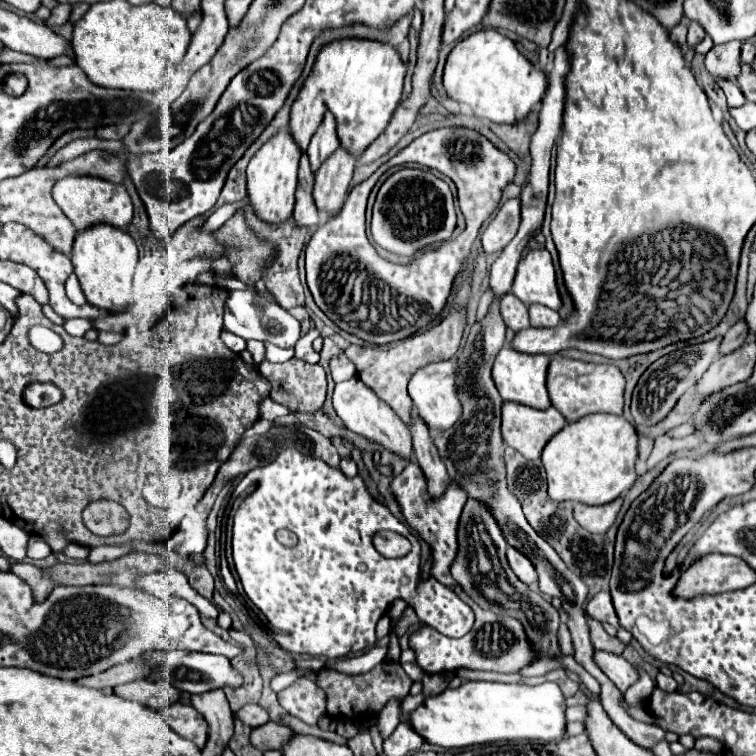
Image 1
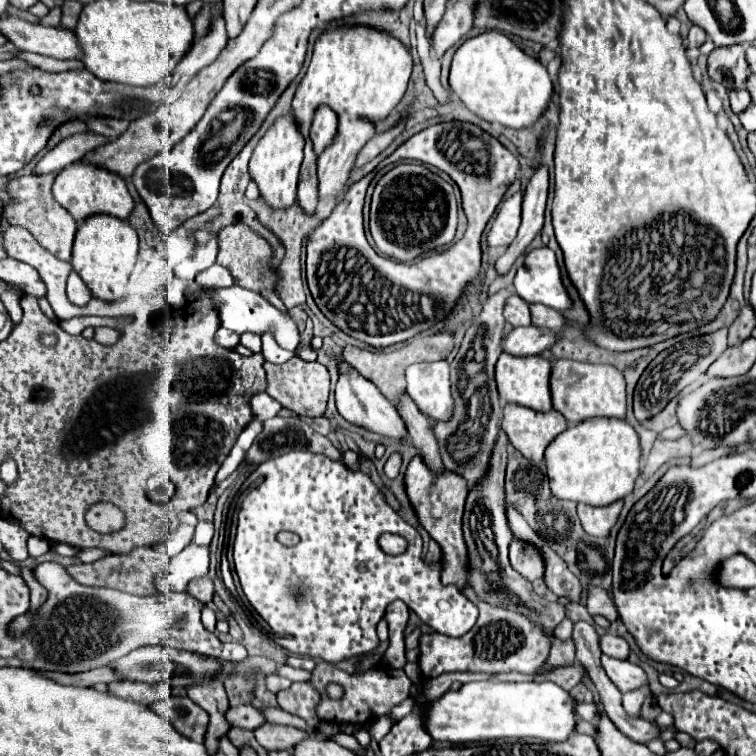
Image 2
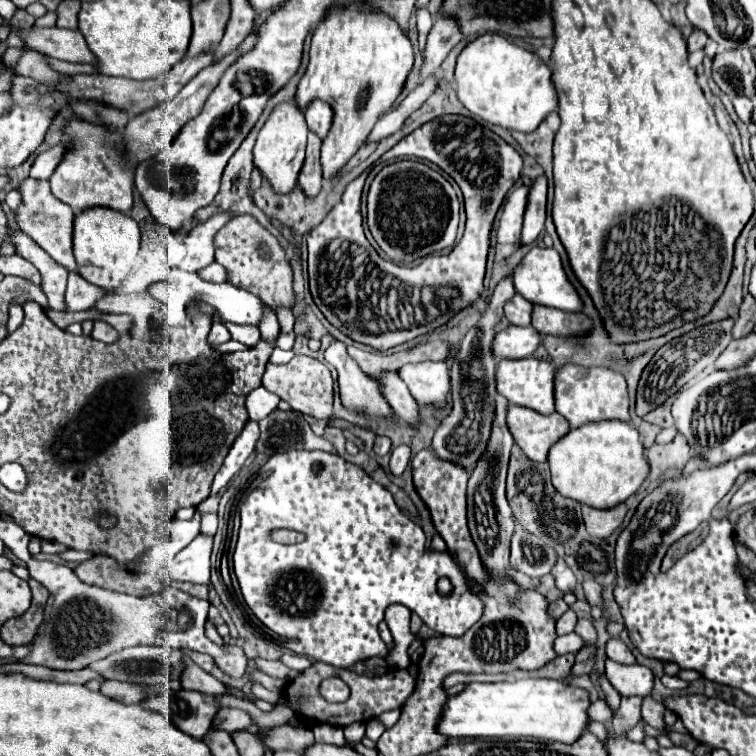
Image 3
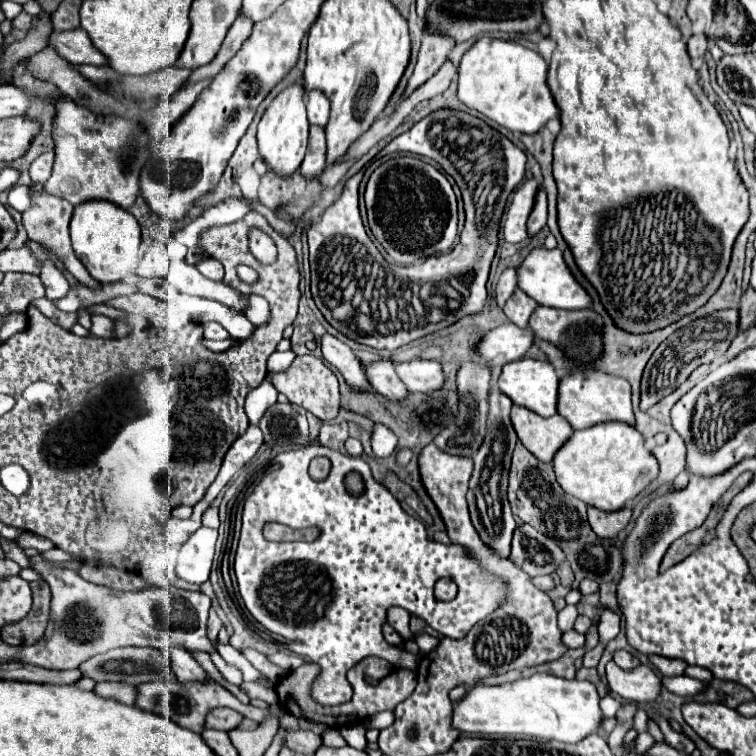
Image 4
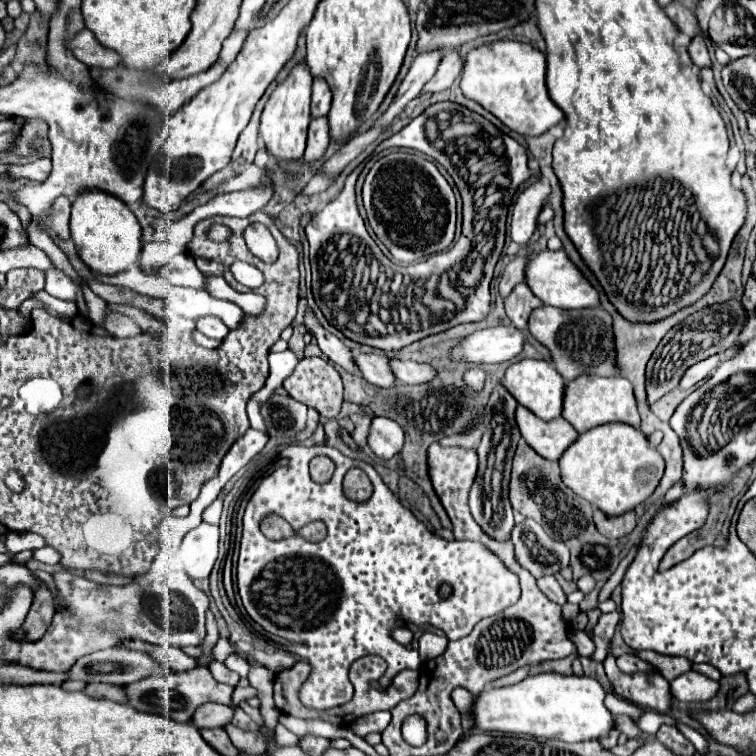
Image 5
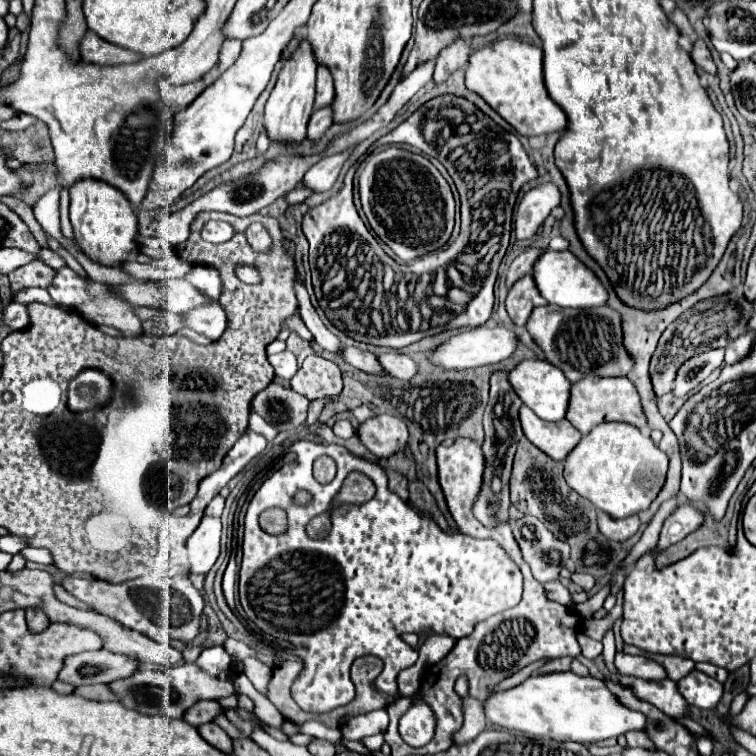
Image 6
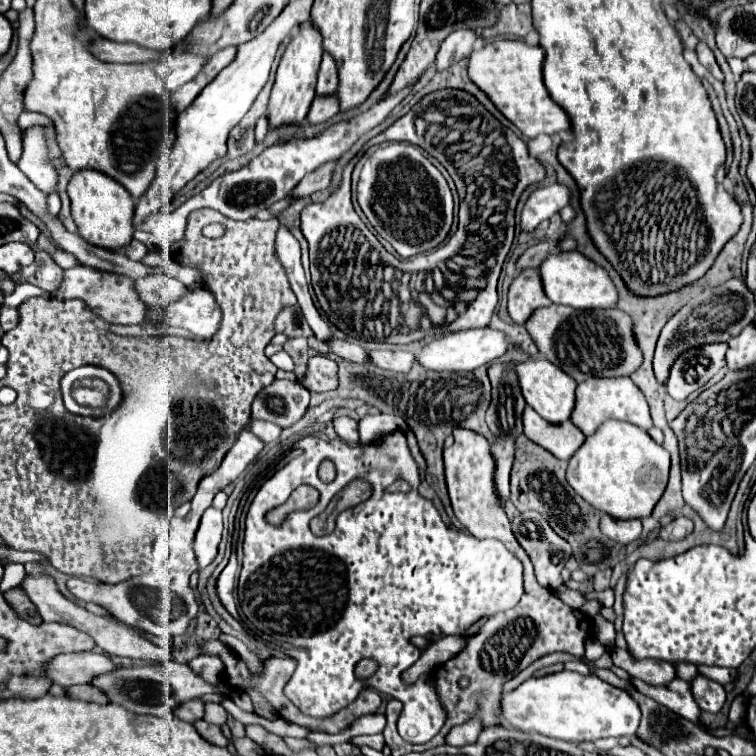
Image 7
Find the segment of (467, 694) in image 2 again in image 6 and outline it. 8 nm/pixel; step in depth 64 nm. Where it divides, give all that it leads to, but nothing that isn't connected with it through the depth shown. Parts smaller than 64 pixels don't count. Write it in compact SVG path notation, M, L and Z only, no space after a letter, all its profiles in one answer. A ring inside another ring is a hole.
M574 672L530 676L510 690L492 692L488 700L484 700L484 716L494 726L522 732L526 736L552 738L560 742L570 740L582 744L646 728L646 716L622 706L602 680L592 676L582 678Z

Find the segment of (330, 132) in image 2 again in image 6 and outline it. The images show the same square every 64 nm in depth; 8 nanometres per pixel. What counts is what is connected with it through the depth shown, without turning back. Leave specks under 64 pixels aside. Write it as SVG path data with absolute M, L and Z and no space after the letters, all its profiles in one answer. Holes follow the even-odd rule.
M318 68L318 78L316 78L316 102L314 110L330 106L334 100L334 84L328 68Z

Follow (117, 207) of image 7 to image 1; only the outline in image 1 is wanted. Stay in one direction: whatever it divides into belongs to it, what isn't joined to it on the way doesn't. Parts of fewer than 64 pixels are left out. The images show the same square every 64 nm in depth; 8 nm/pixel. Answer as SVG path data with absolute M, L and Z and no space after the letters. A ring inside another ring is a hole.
M108 224L88 228L88 232L84 230L76 236L70 256L74 264L74 274L78 276L78 282L82 286L88 304L108 314L128 310L132 302L132 276L138 262L138 248L126 230Z

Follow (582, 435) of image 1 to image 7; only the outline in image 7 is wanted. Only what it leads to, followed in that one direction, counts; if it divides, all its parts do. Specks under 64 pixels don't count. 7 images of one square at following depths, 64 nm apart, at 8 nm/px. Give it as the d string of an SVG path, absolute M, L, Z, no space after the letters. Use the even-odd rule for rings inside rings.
M608 420L570 458L566 468L568 484L594 508L610 514L612 518L630 520L644 518L652 512L656 502L666 490L670 456L658 446L646 430L634 424Z

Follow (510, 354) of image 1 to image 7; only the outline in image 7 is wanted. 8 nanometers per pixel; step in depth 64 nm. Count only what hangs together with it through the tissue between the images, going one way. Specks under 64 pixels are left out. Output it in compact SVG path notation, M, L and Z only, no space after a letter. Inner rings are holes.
M530 358L530 360L516 366L516 376L520 378L520 390L522 390L522 396L524 396L526 404L530 408L534 408L544 420L564 422L564 420L570 418L572 408L574 408L576 382L566 372L562 372L560 368L556 368L548 360Z

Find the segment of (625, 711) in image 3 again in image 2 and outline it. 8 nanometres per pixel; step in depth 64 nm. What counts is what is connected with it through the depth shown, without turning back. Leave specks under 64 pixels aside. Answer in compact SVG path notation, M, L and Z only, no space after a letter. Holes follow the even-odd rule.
M644 686L644 688L636 688L632 692L626 692L624 694L624 710L630 714L630 716L638 716L640 714L640 708L646 700L646 696L650 696L650 686Z

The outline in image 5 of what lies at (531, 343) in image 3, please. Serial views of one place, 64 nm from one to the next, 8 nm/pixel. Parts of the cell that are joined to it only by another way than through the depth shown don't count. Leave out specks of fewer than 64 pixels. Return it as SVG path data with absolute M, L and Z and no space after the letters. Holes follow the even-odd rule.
M494 326L470 334L458 348L454 348L454 360L466 360L474 364L506 362L516 358L526 342L526 334L510 326Z

